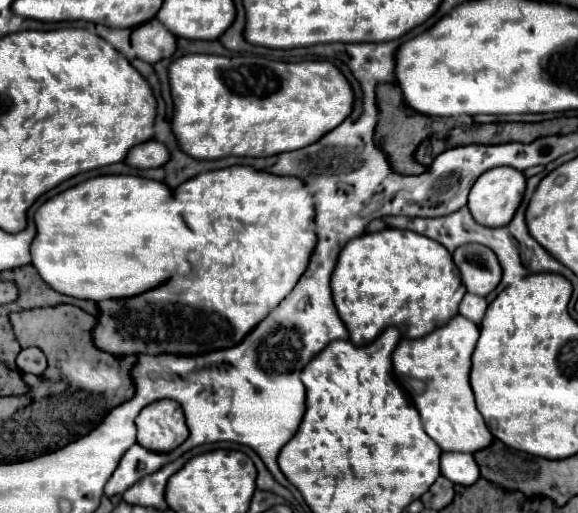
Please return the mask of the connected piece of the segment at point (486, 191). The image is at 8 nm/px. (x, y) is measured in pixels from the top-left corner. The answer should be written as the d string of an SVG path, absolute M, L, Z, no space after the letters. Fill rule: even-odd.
M494 167L482 173L468 197L468 209L476 223L486 225L486 227L506 227L512 221L512 215L522 203L526 191L526 175L514 167Z

